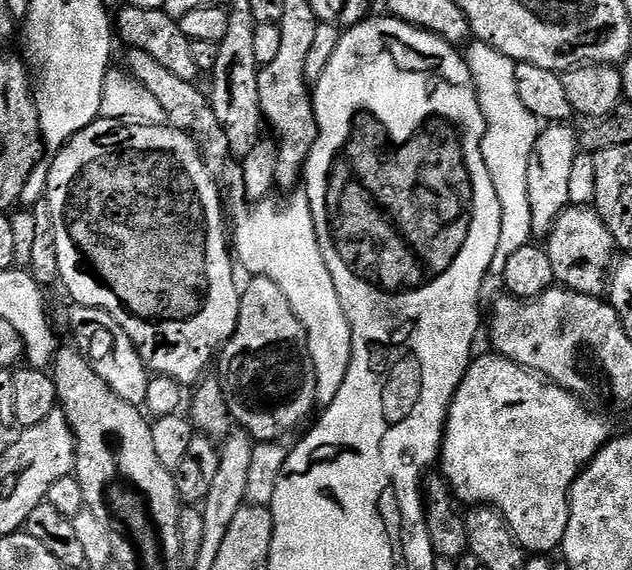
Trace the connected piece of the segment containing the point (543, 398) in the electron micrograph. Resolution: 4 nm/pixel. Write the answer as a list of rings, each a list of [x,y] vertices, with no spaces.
[[[496,354],[489,356],[478,355],[470,363],[465,371],[463,382],[459,382],[459,390],[453,395],[453,401],[449,407],[449,417],[445,423],[445,439],[441,442],[441,454],[439,457],[440,467],[443,469],[443,475],[449,482],[449,487],[453,489],[453,495],[465,506],[488,506],[498,508],[507,522],[507,526],[515,534],[515,538],[529,554],[553,554],[560,549],[563,538],[567,534],[567,522],[569,521],[569,492],[573,488],[577,476],[596,458],[601,449],[609,443],[614,435],[613,428],[597,412],[592,412],[583,402],[580,395],[574,395],[571,392],[561,388],[560,384],[554,384],[538,373],[529,371],[528,368],[519,366]]]

